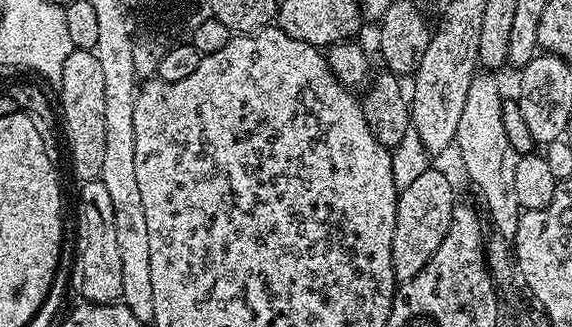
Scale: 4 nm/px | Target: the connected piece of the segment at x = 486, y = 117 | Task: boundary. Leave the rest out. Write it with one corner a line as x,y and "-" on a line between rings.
481,72
471,80
467,104
463,104
459,120
455,150
461,153
461,166
466,176
481,189
481,198
485,201
483,210
491,226
493,221
497,229
494,230
496,237
511,240
523,213
515,192
515,164
519,155
515,148
511,148
511,140
507,140
507,128
503,128
503,104
506,99
501,95
500,84
493,78
496,77
492,73

